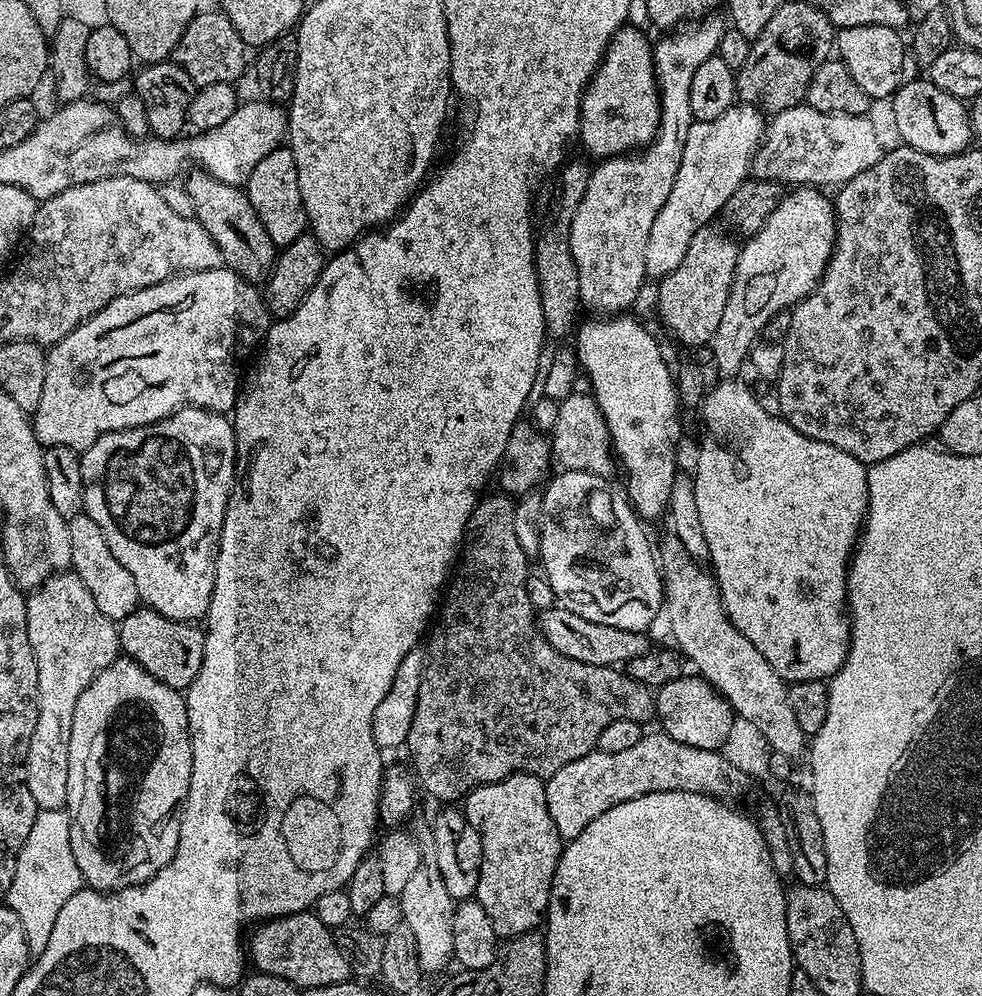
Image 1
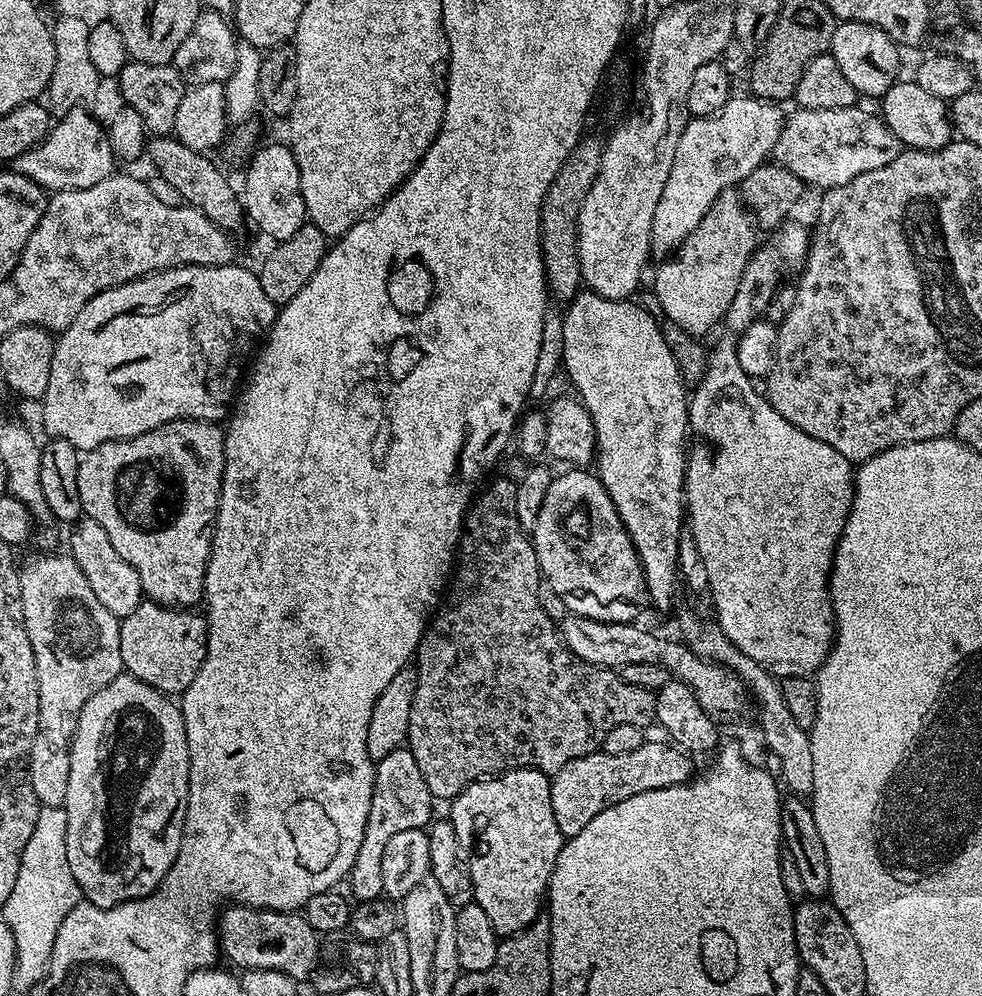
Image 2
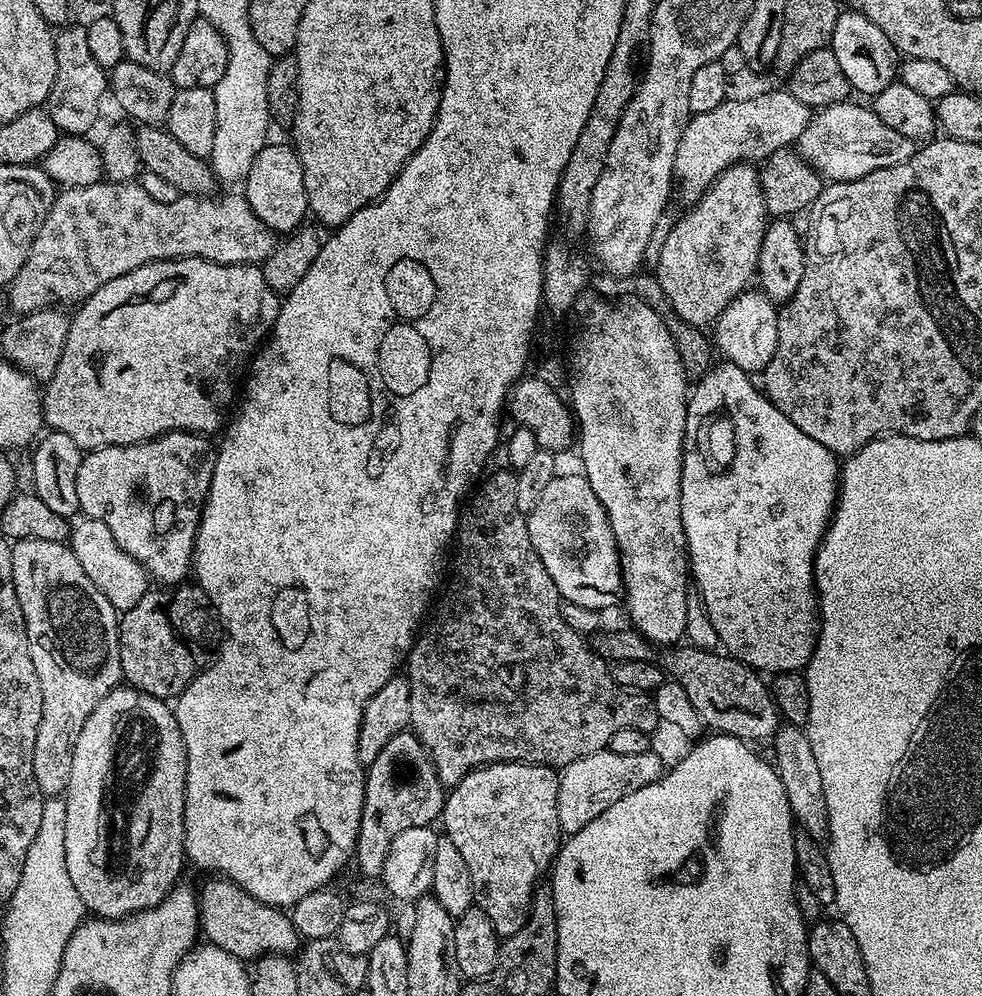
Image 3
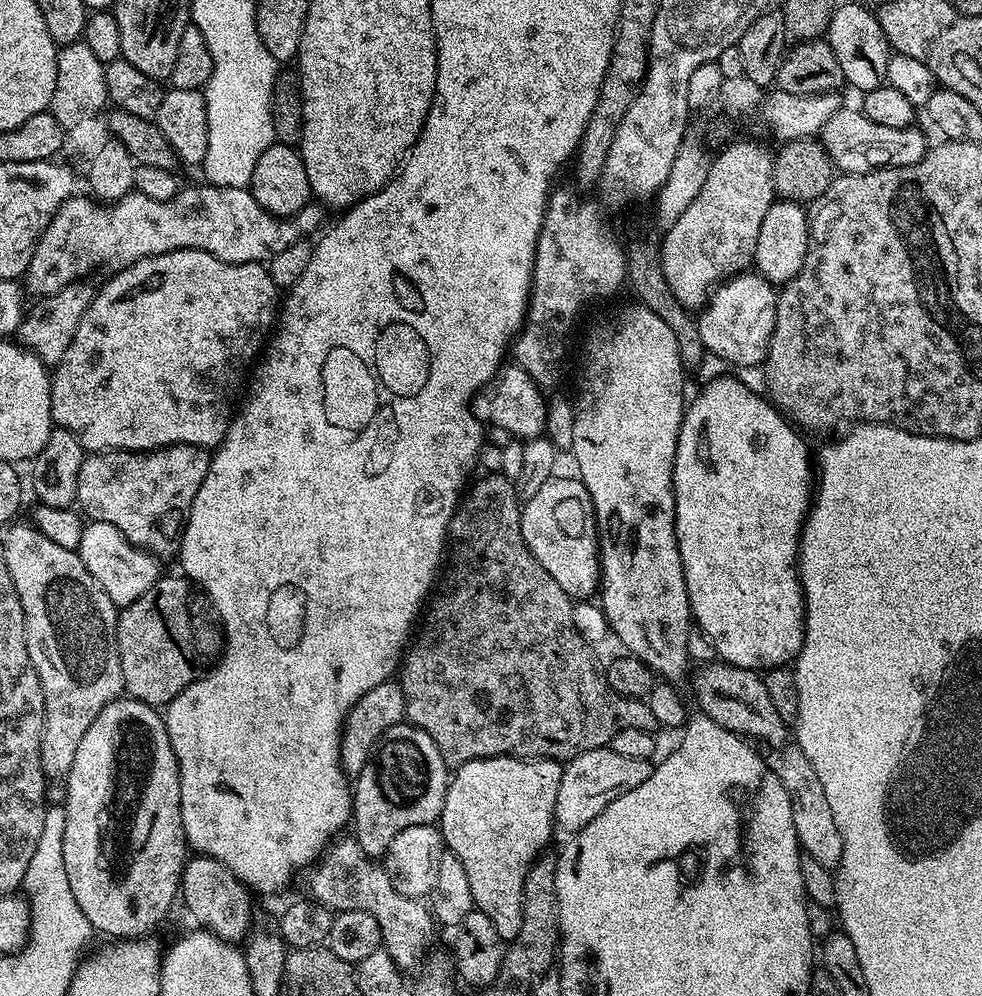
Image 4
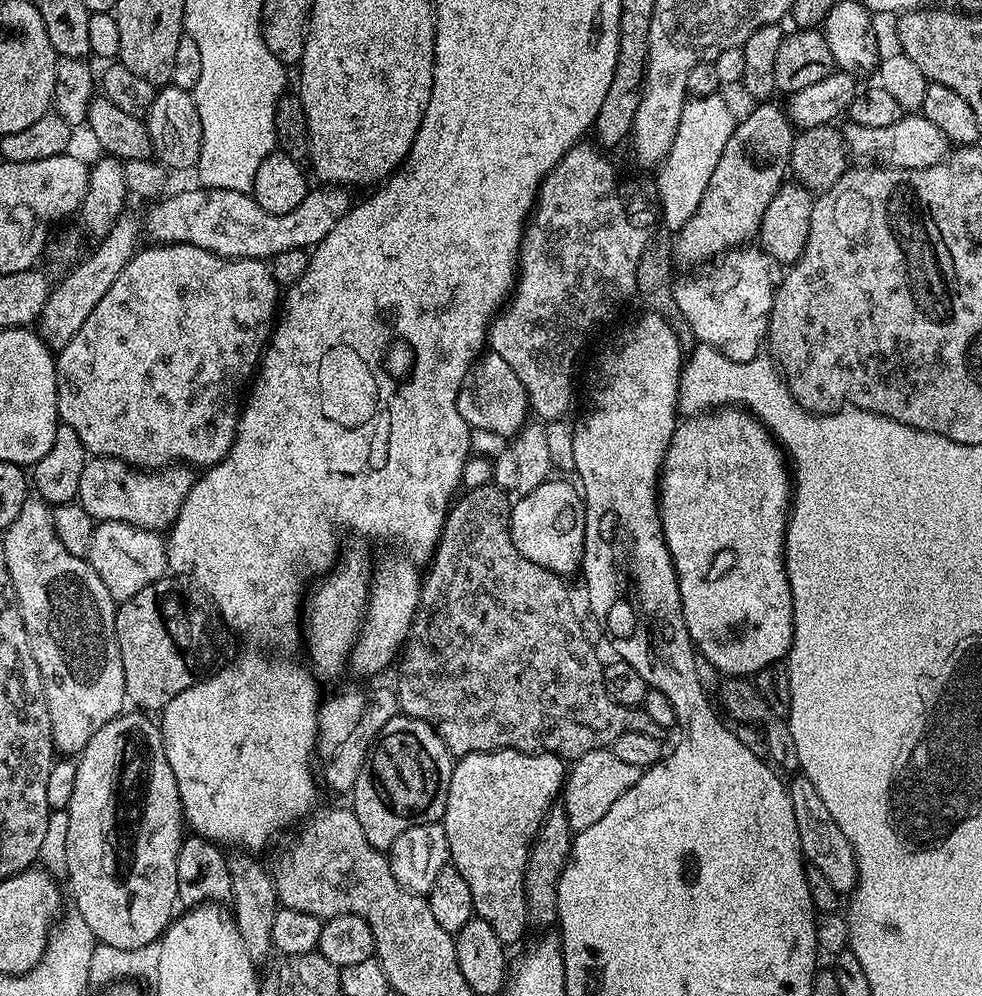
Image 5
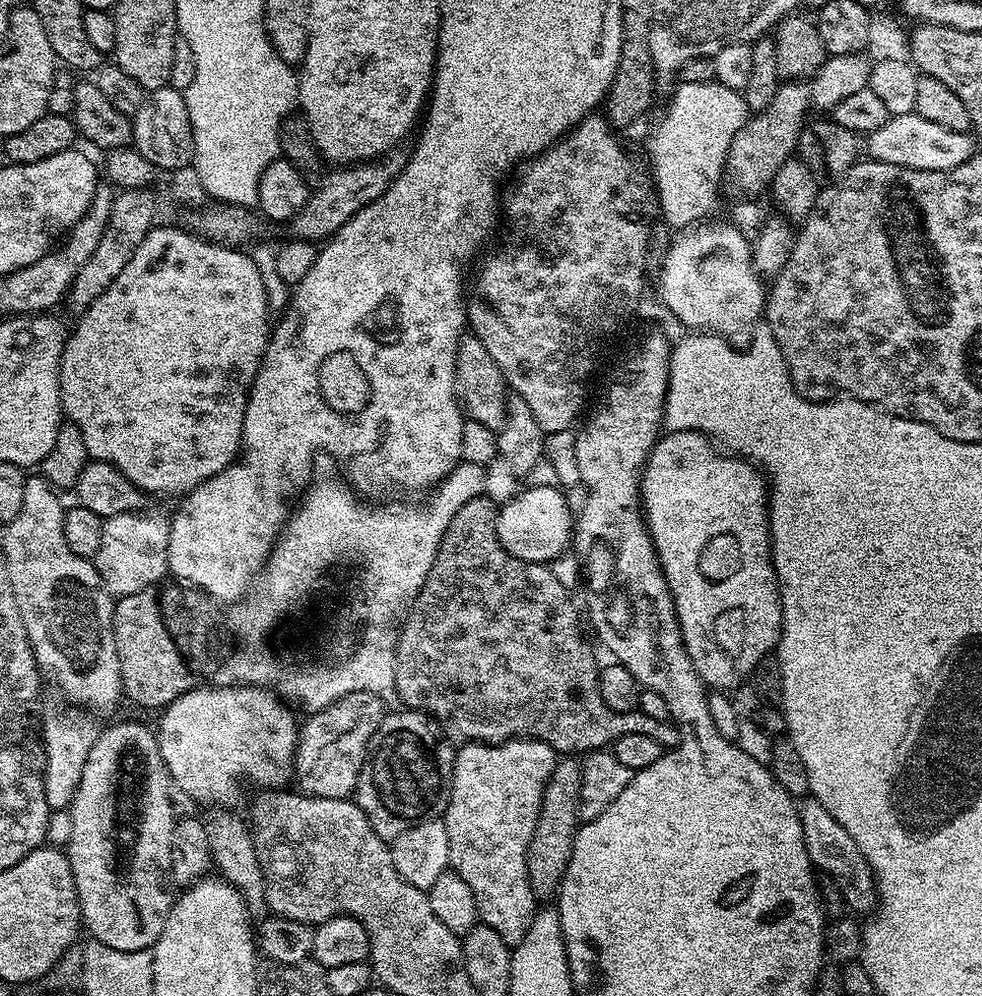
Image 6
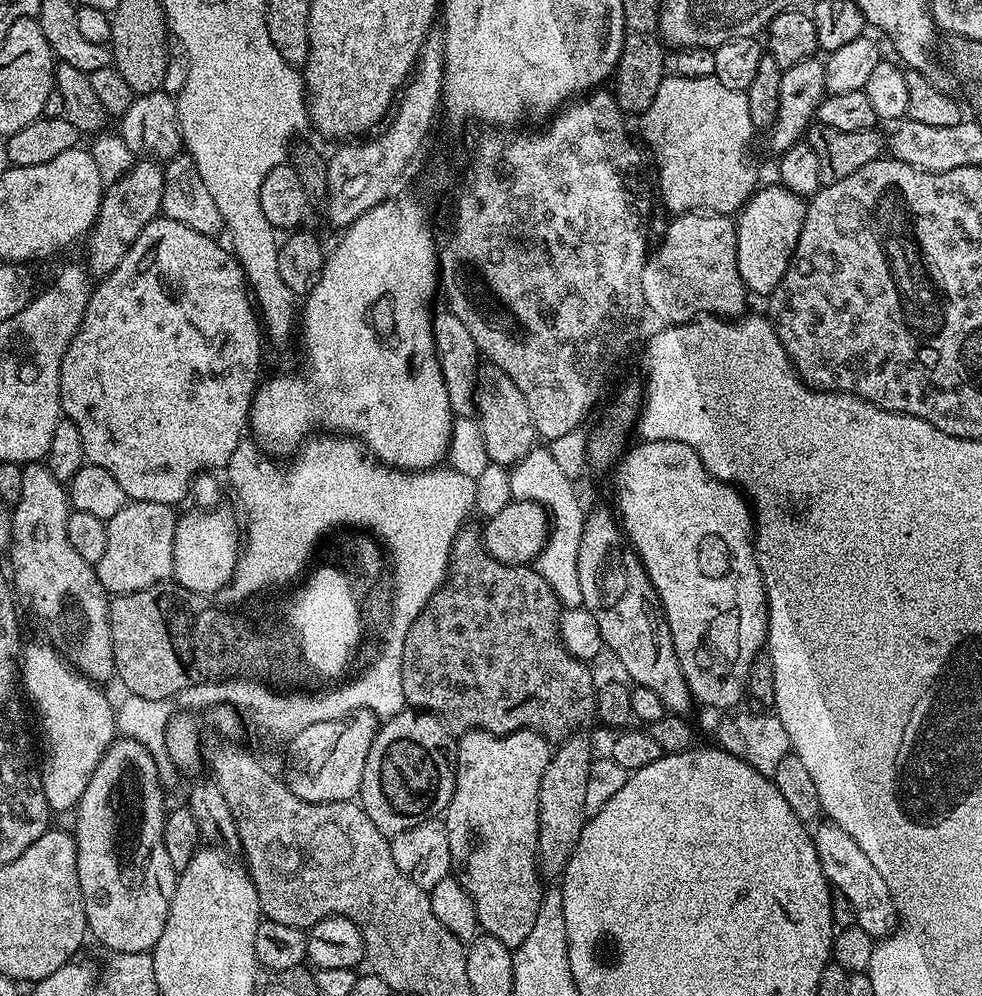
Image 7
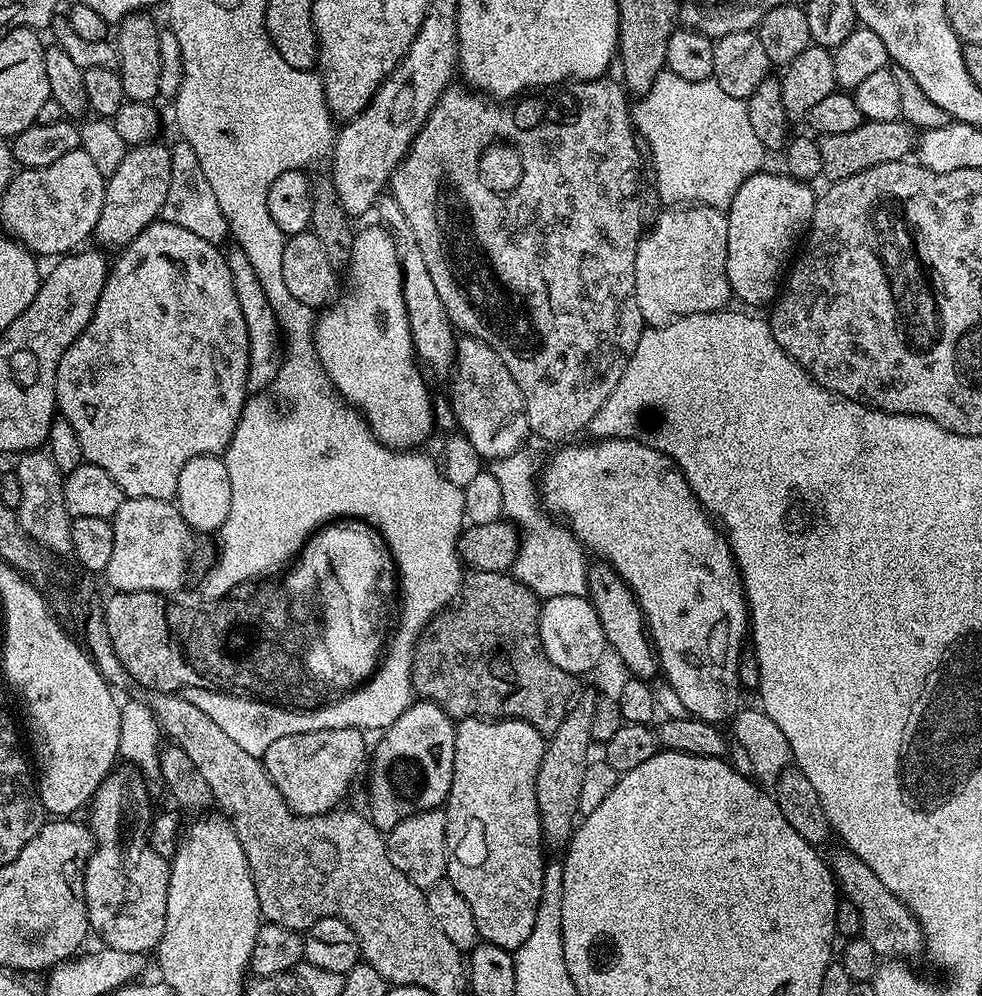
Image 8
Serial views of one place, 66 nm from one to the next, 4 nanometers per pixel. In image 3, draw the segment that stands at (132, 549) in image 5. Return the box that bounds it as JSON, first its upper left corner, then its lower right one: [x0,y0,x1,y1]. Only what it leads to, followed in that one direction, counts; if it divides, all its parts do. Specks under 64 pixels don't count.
[70,519,150,613]

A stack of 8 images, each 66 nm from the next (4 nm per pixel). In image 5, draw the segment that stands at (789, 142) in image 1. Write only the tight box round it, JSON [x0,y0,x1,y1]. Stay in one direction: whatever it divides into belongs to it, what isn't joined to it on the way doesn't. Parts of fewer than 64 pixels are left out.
[842,114,950,168]

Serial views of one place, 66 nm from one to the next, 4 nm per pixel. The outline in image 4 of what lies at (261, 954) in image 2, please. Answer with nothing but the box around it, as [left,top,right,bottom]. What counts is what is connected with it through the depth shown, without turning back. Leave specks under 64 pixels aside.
[179,855,253,942]

